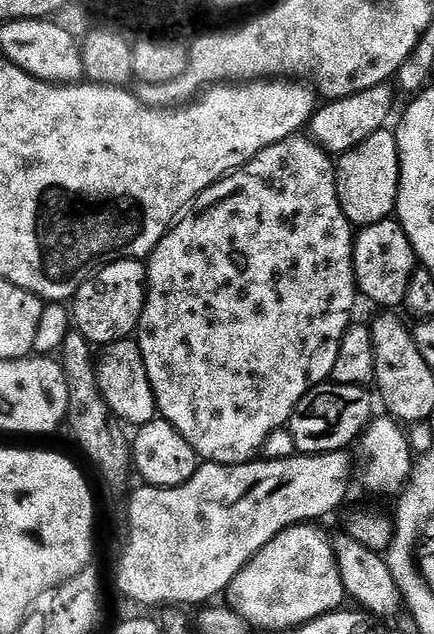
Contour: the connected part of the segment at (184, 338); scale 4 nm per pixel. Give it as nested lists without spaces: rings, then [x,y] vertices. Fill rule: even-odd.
[[[295,135],[286,141],[276,143],[272,147],[260,150],[247,165],[240,166],[226,177],[220,178],[216,183],[212,183],[202,193],[199,193],[189,205],[186,206],[184,212],[175,220],[174,224],[167,229],[166,233],[160,239],[160,243],[150,252],[146,266],[146,302],[142,308],[142,314],[138,320],[136,330],[136,342],[139,347],[139,353],[142,356],[143,365],[147,371],[147,377],[151,383],[151,389],[154,392],[157,412],[160,414],[161,420],[172,423],[172,427],[176,427],[176,431],[180,431],[180,435],[184,435],[184,439],[188,439],[188,443],[203,462],[213,463],[216,465],[244,465],[247,461],[255,460],[256,454],[261,450],[263,442],[272,431],[283,428],[289,422],[292,411],[296,407],[296,403],[300,401],[302,396],[311,389],[313,385],[321,385],[327,379],[332,378],[332,367],[336,367],[336,355],[340,351],[340,343],[346,330],[352,324],[350,312],[354,309],[354,297],[356,298],[356,286],[354,284],[354,272],[352,266],[352,226],[350,220],[344,215],[344,211],[340,207],[340,199],[336,191],[336,183],[334,182],[335,162],[332,160],[331,154],[323,152],[318,145],[309,139],[301,138],[303,136]]]

